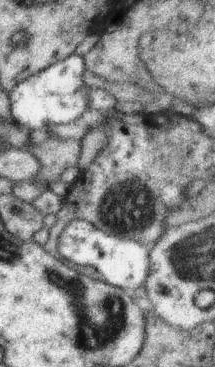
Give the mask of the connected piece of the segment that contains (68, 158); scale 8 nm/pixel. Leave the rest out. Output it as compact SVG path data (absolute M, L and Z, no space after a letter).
M50 136L46 142L28 151L36 155L42 168L36 180L48 188L54 181L60 180L60 175L68 167L77 166L81 154L80 140L60 140Z

